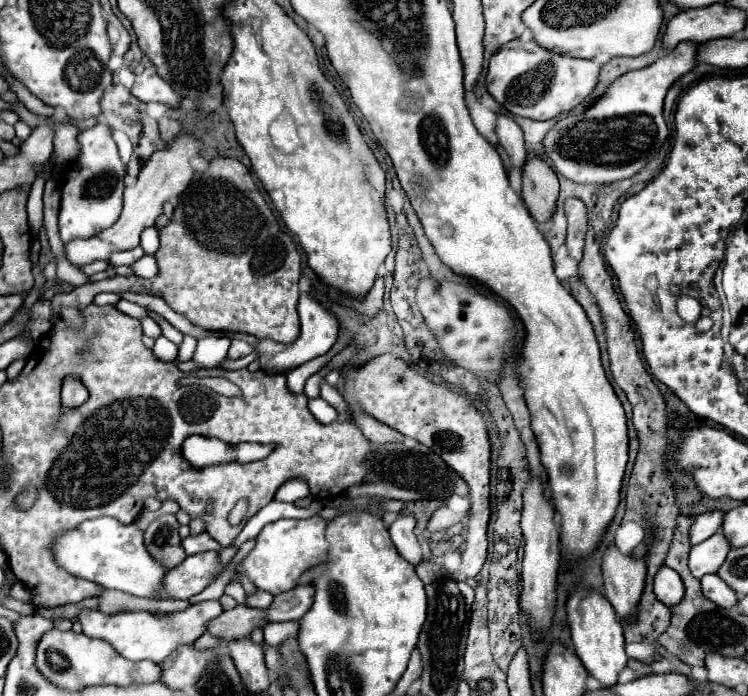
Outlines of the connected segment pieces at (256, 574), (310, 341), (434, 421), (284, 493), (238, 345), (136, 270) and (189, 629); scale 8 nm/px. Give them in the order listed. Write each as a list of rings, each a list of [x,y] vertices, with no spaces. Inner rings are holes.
[[[313,516],[307,520],[277,520],[267,524],[259,536],[255,548],[235,566],[237,578],[245,574],[257,590],[269,592],[273,596],[289,592],[297,586],[299,576],[321,564],[321,560],[327,556],[327,524],[329,520],[321,516]]]
[[[309,292],[301,294],[301,298],[299,298],[299,318],[301,318],[301,336],[293,344],[265,342],[263,338],[257,340],[255,352],[259,354],[261,370],[271,372],[271,374],[279,374],[281,368],[293,370],[295,366],[301,366],[301,364],[317,358],[317,356],[323,356],[335,344],[337,332],[339,332],[339,320],[333,312],[329,312],[325,306],[321,306]]]
[[[381,354],[367,364],[347,372],[343,398],[347,404],[355,404],[361,412],[415,438],[423,446],[437,452],[467,484],[471,498],[471,520],[467,526],[467,548],[461,554],[461,572],[465,576],[477,576],[487,558],[487,522],[491,514],[489,506],[489,470],[491,470],[491,442],[483,414],[461,392],[451,390],[447,384],[435,384],[407,362],[393,354]]]
[[[297,478],[297,480],[289,480],[289,484],[281,486],[275,494],[275,500],[277,502],[295,502],[295,500],[305,498],[305,496],[309,496],[309,488],[303,480]]]
[[[233,340],[231,342],[231,348],[229,348],[229,358],[241,358],[241,356],[247,356],[253,352],[253,346],[243,342],[243,340]]]
[[[143,256],[131,264],[131,270],[139,278],[153,278],[157,274],[157,262],[153,256]]]
[[[213,600],[213,602],[201,602],[201,604],[195,604],[195,606],[189,606],[183,612],[173,612],[173,614],[167,614],[167,616],[153,616],[149,612],[103,614],[99,610],[83,610],[79,614],[79,620],[81,620],[83,632],[87,636],[107,640],[127,660],[133,660],[133,662],[139,662],[139,660],[163,662],[177,646],[197,640],[205,632],[207,622],[217,618],[221,612],[223,612],[221,604],[217,600]]]

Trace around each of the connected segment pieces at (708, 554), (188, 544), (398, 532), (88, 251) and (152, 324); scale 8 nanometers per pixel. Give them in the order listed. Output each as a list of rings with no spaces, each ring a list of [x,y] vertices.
[[[723,532],[713,534],[701,544],[695,544],[689,554],[689,570],[695,578],[703,578],[705,574],[715,574],[717,568],[725,562],[725,556],[729,554],[731,546],[725,540]]]
[[[207,532],[187,536],[183,540],[183,548],[187,554],[197,554],[205,552],[205,550],[221,550],[221,546],[215,540],[211,540],[211,536]]]
[[[397,516],[395,522],[389,526],[389,534],[391,534],[391,540],[397,548],[397,552],[407,560],[411,562],[413,566],[421,564],[421,546],[417,542],[417,536],[413,532],[415,528],[415,518],[413,516]]]
[[[177,134],[173,142],[169,142],[163,150],[157,150],[153,152],[153,156],[141,166],[139,170],[139,176],[137,176],[137,184],[135,186],[129,186],[125,188],[125,204],[123,204],[123,212],[119,216],[119,220],[95,234],[93,238],[87,238],[87,240],[71,240],[67,242],[63,248],[65,248],[65,258],[77,266],[77,268],[83,268],[95,260],[105,260],[109,262],[109,256],[113,252],[121,252],[121,250],[131,250],[135,246],[139,246],[139,236],[145,228],[153,226],[155,220],[163,214],[163,204],[173,200],[173,198],[179,198],[181,192],[185,192],[185,188],[189,186],[189,180],[193,180],[195,176],[195,170],[191,166],[191,158],[195,156],[201,156],[203,152],[203,144],[191,136],[191,134]]]
[[[153,318],[141,320],[141,326],[143,326],[143,334],[145,336],[149,336],[149,338],[159,338],[161,336],[161,328],[159,328],[159,324]]]

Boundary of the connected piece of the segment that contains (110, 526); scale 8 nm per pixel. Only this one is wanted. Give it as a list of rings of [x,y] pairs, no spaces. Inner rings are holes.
[[[95,518],[85,520],[75,530],[65,532],[53,544],[55,560],[73,576],[91,580],[103,588],[123,590],[139,598],[161,600],[161,580],[167,568],[149,556],[143,544],[143,532],[135,524],[119,524],[115,518]]]

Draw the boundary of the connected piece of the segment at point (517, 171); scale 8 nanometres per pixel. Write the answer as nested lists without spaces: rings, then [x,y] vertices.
[[[497,114],[497,126],[495,126],[497,138],[499,138],[499,146],[509,154],[511,158],[511,186],[521,188],[521,166],[527,158],[527,150],[525,150],[525,140],[523,140],[523,130],[519,128],[519,124],[505,114]]]

